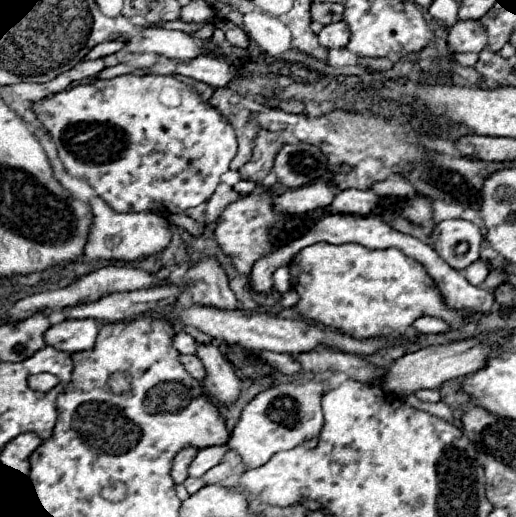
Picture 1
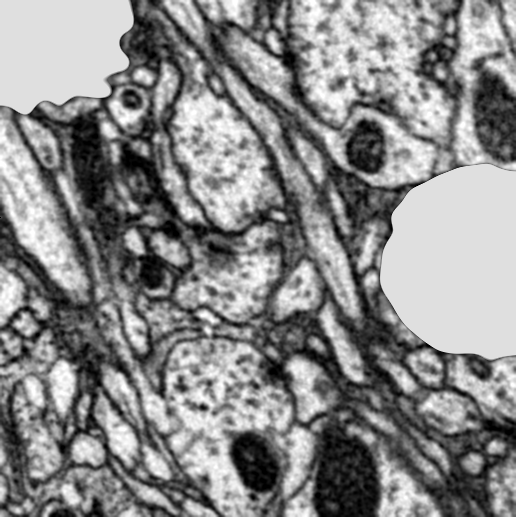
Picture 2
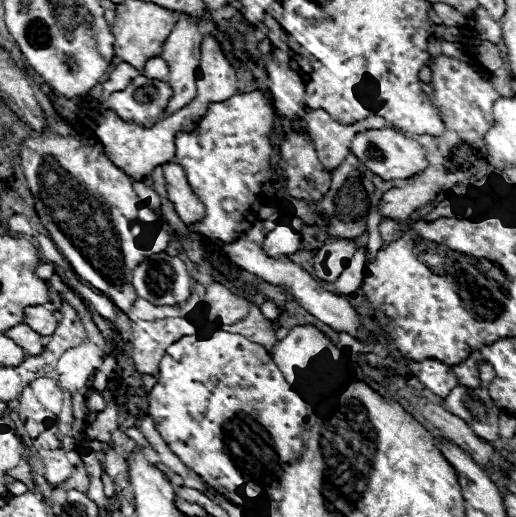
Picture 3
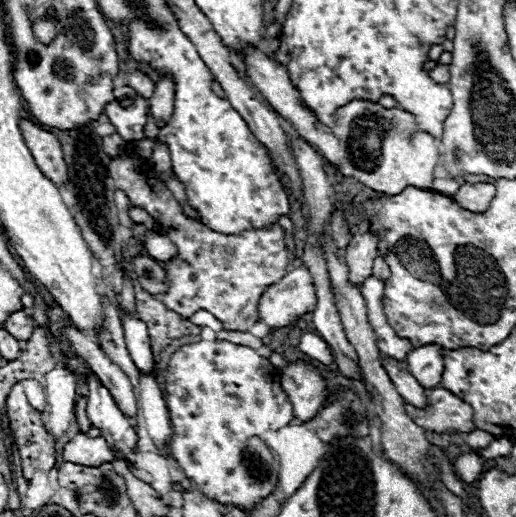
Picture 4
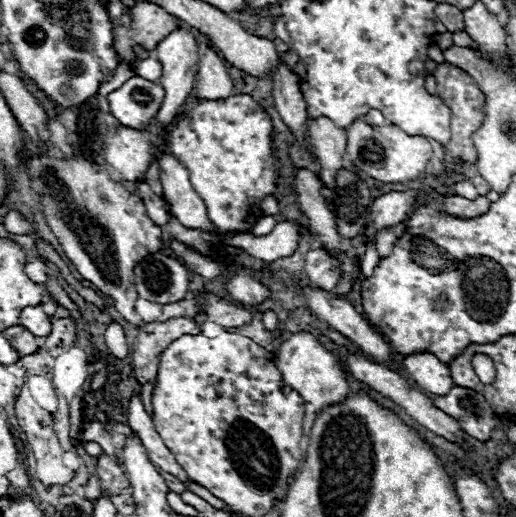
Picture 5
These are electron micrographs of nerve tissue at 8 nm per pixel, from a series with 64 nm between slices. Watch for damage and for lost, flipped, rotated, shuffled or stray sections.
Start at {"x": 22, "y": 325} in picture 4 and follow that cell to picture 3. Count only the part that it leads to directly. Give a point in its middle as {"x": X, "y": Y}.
{"x": 43, "y": 322}

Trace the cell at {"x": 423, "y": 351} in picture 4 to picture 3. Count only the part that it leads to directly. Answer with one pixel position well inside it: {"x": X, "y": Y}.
{"x": 440, "y": 378}

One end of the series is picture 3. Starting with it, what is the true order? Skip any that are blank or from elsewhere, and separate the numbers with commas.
3, 5, 1, 2, 4

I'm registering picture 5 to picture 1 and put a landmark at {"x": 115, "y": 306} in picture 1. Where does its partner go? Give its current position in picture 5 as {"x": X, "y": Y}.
{"x": 378, "y": 350}

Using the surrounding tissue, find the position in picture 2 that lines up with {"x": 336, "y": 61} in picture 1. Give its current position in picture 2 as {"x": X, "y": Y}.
{"x": 51, "y": 306}

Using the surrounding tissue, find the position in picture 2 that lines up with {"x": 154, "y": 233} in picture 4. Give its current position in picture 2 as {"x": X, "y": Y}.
{"x": 154, "y": 233}

